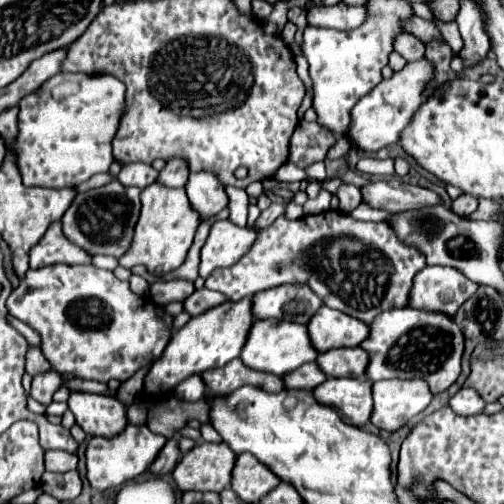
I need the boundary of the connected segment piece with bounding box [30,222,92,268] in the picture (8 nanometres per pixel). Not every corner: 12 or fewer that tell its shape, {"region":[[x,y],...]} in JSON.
{"region":[[60,222],[30,252],[32,268],[92,264],[88,252],[68,242]]}

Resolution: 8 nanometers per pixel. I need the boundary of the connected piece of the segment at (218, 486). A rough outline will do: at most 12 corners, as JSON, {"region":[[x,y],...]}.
{"region":[[200,442],[172,476],[182,492],[230,486],[236,454]]}

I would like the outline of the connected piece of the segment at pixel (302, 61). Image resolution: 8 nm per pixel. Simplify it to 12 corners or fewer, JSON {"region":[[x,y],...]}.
{"region":[[301,51],[295,58],[296,72],[306,88],[312,86],[308,62]]}

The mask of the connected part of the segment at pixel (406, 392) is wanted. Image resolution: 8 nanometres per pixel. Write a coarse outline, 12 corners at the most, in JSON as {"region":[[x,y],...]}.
{"region":[[424,380],[372,386],[372,424],[394,432],[432,400]]}

